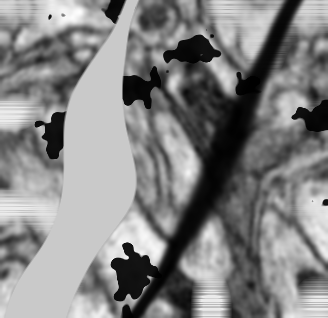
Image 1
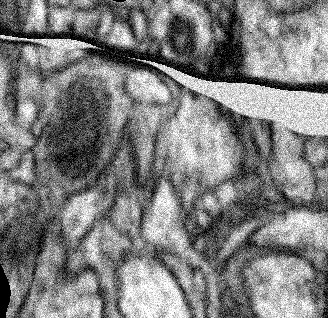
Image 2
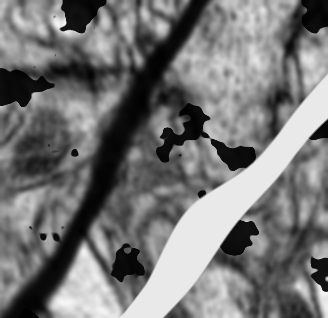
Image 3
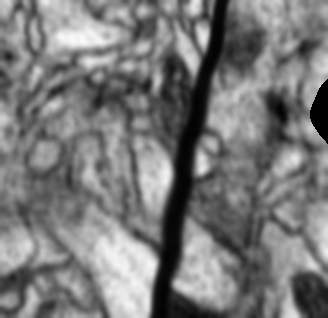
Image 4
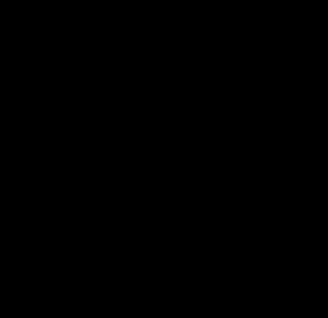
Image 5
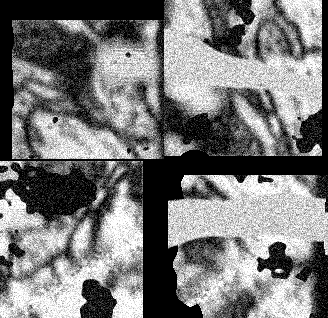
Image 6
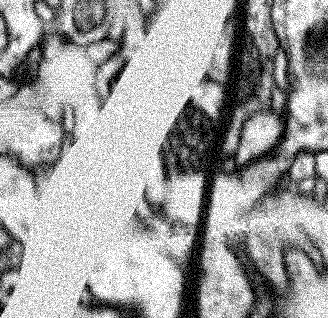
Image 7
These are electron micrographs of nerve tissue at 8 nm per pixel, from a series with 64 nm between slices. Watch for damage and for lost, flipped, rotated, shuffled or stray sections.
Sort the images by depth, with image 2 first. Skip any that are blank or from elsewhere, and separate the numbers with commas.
2, 3, 4, 1, 7, 6

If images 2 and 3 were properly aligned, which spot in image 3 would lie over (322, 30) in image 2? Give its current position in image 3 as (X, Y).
(248, 9)

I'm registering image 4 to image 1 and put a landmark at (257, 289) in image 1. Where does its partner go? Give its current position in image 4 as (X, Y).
(251, 295)

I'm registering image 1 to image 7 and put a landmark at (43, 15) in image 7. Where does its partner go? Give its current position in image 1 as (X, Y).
(91, 1)

